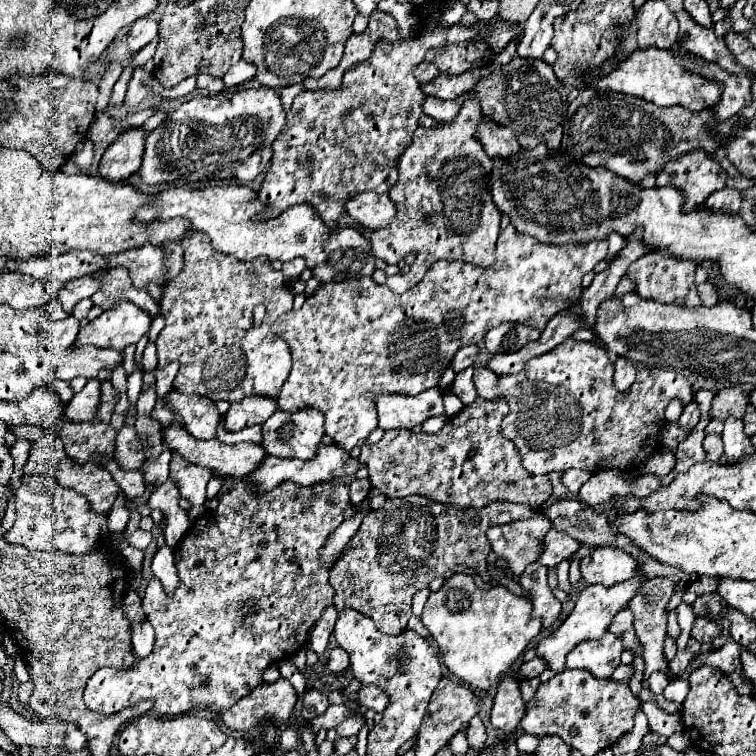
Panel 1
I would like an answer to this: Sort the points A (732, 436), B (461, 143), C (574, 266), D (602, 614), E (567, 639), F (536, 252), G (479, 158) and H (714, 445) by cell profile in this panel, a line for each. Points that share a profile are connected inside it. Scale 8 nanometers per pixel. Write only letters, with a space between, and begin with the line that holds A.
A
B G
C F
D E
H

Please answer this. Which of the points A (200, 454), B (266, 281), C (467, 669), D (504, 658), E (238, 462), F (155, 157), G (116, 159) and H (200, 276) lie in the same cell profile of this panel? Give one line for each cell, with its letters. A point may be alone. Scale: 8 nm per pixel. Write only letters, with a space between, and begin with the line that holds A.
A E
B H
C D
F
G

